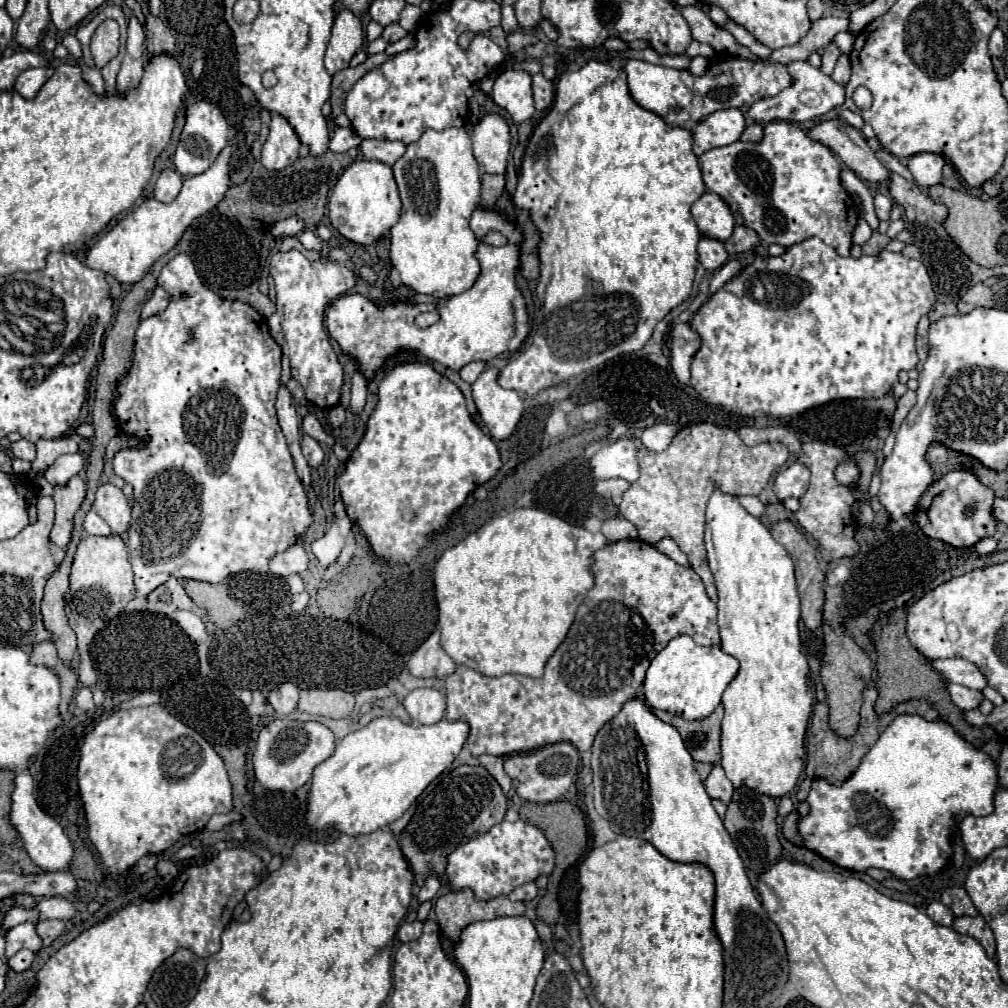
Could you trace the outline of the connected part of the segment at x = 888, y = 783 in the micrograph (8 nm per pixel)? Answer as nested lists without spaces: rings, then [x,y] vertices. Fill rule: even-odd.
[[[902,714],[898,716],[878,738],[878,742],[870,748],[870,752],[862,758],[860,766],[856,768],[856,772],[844,780],[840,786],[832,786],[828,784],[826,780],[820,780],[816,778],[812,782],[812,788],[810,788],[810,794],[806,798],[806,802],[810,804],[810,812],[808,816],[802,816],[800,822],[798,822],[798,832],[802,836],[802,842],[806,848],[818,852],[820,856],[824,856],[826,860],[830,860],[832,864],[840,866],[840,868],[846,868],[846,870],[856,870],[856,872],[866,872],[868,868],[882,868],[882,870],[888,870],[892,872],[894,876],[898,876],[900,880],[914,880],[914,878],[920,878],[920,876],[932,876],[936,872],[940,872],[946,862],[950,860],[952,856],[952,844],[950,844],[950,836],[952,832],[956,830],[956,818],[964,818],[966,814],[974,814],[974,816],[986,816],[994,810],[994,792],[998,788],[998,774],[996,774],[996,764],[980,750],[976,750],[972,744],[968,744],[962,736],[958,736],[952,726],[948,726],[946,722],[928,722],[924,720],[922,716],[908,716],[908,714]]]

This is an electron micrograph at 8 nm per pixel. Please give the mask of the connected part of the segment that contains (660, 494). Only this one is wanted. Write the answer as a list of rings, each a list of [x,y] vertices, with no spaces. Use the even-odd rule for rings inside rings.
[[[702,422],[682,428],[664,452],[640,448],[638,460],[640,478],[624,492],[620,514],[638,528],[640,540],[648,544],[654,544],[664,536],[674,538],[688,556],[692,570],[704,580],[708,596],[716,600],[714,578],[704,548],[704,510],[714,484],[720,484],[724,492],[734,496],[758,496],[770,476],[788,460],[788,448],[780,442],[766,442],[750,448],[734,430]]]

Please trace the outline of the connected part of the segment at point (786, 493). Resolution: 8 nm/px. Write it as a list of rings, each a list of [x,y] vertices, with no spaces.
[[[790,464],[788,468],[780,470],[776,474],[776,484],[774,484],[774,492],[778,496],[778,500],[784,498],[802,498],[804,492],[808,490],[808,480],[810,480],[810,472],[804,464]]]

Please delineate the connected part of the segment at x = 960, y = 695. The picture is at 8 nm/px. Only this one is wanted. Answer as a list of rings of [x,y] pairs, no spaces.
[[[948,682],[946,684],[946,690],[952,698],[952,702],[962,708],[962,710],[972,710],[972,708],[978,708],[978,704],[982,702],[982,692],[976,692],[976,690],[970,690],[966,686],[960,686],[960,684],[952,684]]]

